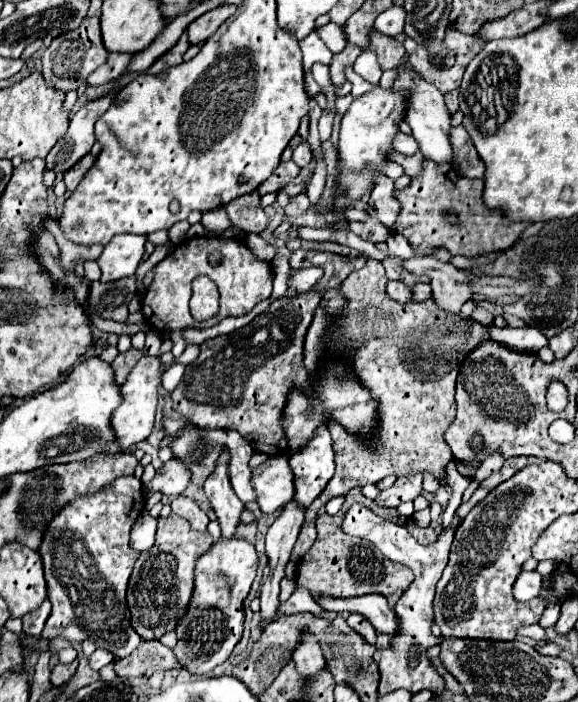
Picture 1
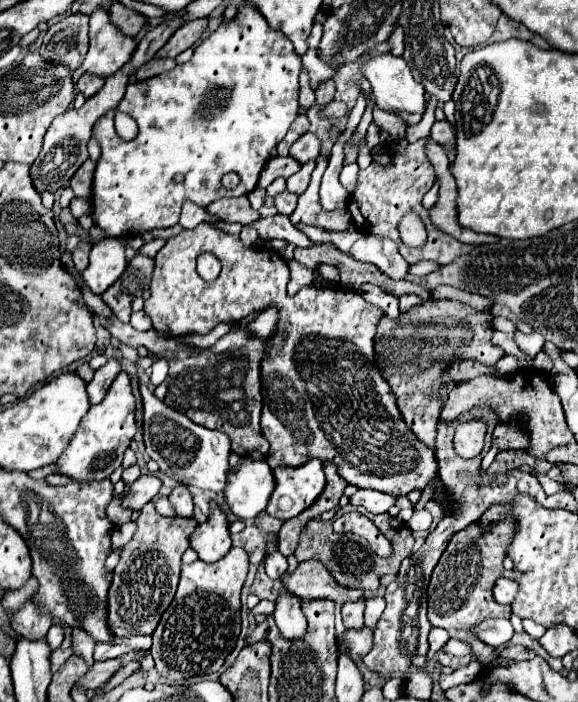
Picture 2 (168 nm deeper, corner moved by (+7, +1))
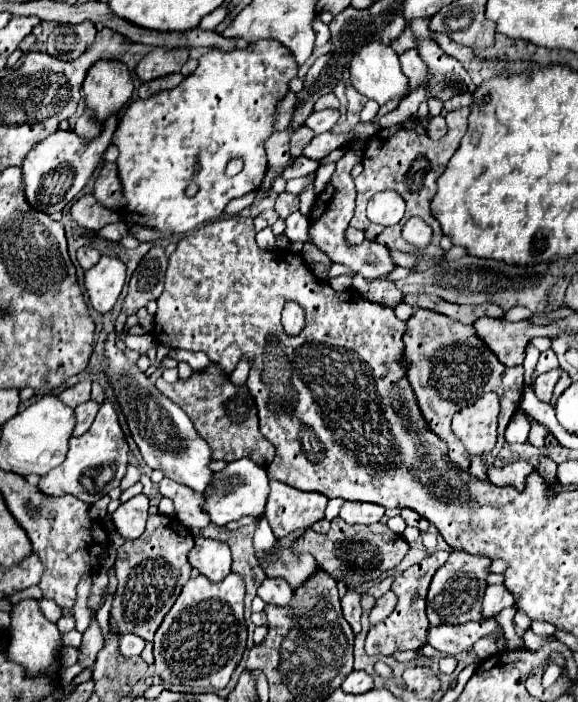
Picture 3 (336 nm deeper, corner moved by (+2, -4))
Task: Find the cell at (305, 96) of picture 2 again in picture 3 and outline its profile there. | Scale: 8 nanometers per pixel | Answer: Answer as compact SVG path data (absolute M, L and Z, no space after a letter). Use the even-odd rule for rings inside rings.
M288 92L284 100L278 104L276 109L276 120L274 122L275 131L283 131L289 127L294 108L296 107L296 94Z

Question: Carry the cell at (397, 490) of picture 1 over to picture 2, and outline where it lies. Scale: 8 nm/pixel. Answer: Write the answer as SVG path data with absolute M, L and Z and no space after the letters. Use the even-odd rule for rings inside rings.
M359 489L355 495L349 497L349 503L365 507L369 513L387 513L389 507L393 507L395 497L379 493L375 489Z

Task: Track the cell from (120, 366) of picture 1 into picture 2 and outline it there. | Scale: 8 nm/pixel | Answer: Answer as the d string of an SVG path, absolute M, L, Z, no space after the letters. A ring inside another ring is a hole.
M109 359L99 371L95 371L93 381L87 385L87 395L89 395L91 405L97 405L99 401L103 401L109 385L111 385L113 379L119 375L119 371L121 371L121 365L119 365L119 361L115 361L115 359Z

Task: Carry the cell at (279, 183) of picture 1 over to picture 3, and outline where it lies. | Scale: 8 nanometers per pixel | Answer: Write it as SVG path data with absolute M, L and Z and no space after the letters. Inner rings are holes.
M300 156L300 158L294 160L292 166L288 166L288 168L284 170L282 176L284 176L286 180L292 180L292 178L300 178L300 176L310 174L310 172L314 172L316 168L318 168L318 162L316 162L316 160L310 160L310 158L306 158L306 156Z

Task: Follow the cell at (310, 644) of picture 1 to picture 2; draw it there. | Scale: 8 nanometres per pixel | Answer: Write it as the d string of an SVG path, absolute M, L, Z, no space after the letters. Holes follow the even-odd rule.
M281 593L275 601L275 623L281 631L281 635L289 641L297 641L305 635L307 621L301 613L301 601L291 593Z

